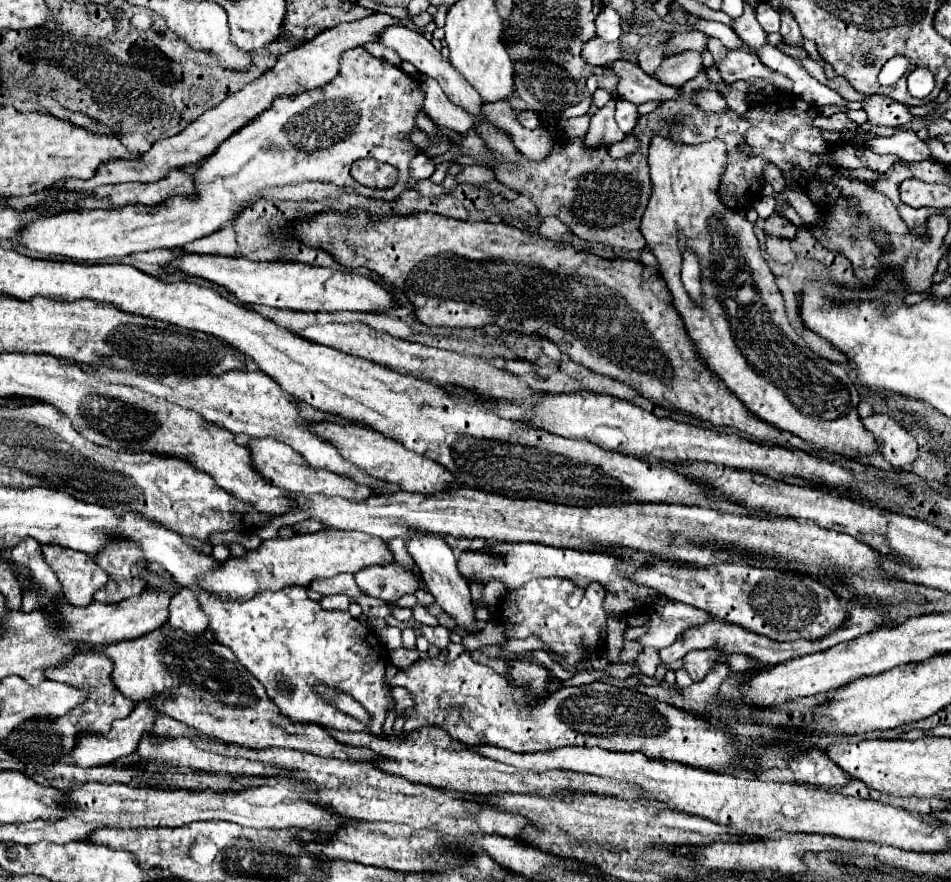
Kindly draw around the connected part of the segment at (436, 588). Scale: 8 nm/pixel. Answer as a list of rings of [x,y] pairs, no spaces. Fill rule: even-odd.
[[[417,533],[417,535],[409,535],[405,537],[407,543],[407,551],[413,557],[413,561],[417,563],[417,567],[421,569],[421,575],[425,579],[427,591],[435,597],[437,605],[451,617],[455,619],[457,627],[465,629],[467,633],[477,633],[477,619],[475,619],[475,607],[473,607],[473,599],[471,599],[471,591],[469,591],[469,581],[465,581],[465,577],[461,577],[457,573],[457,561],[455,555],[451,551],[451,547],[443,541],[441,535],[431,535],[431,533]]]

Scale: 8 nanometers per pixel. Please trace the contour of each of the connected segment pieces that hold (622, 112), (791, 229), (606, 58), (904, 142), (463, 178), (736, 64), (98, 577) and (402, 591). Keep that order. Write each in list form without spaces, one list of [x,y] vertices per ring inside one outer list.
[[[617,101],[615,121],[617,121],[617,125],[619,125],[625,133],[629,133],[629,131],[635,127],[635,123],[639,121],[637,105],[633,105],[633,103],[629,103],[629,101]]]
[[[771,215],[769,219],[765,219],[765,233],[775,235],[775,237],[783,237],[783,239],[793,239],[797,233],[797,227],[781,215]]]
[[[593,39],[593,43],[589,41],[585,47],[583,47],[583,59],[589,63],[589,65],[599,65],[599,67],[605,67],[605,65],[611,65],[613,61],[619,61],[625,57],[623,49],[621,49],[621,43],[619,41],[613,41],[613,43],[607,43],[603,39]]]
[[[903,131],[903,133],[895,133],[891,137],[875,137],[875,139],[867,139],[865,147],[873,153],[885,155],[897,155],[903,161],[925,161],[931,157],[929,147],[913,133],[913,131]]]
[[[471,165],[471,167],[463,167],[457,175],[455,175],[457,183],[471,183],[471,185],[481,185],[487,181],[493,181],[493,173],[487,167],[479,167],[479,165]]]
[[[729,51],[723,61],[715,63],[715,69],[719,71],[721,79],[729,85],[739,79],[763,77],[763,79],[771,79],[783,93],[791,93],[791,87],[793,87],[793,83],[787,77],[779,75],[777,71],[771,71],[755,55],[749,55],[743,51]]]
[[[41,545],[41,553],[45,557],[45,563],[55,571],[55,575],[63,587],[63,597],[71,605],[77,605],[77,607],[89,605],[91,595],[107,583],[107,573],[85,553],[77,553],[73,549],[61,549],[61,545]]]
[[[399,563],[361,569],[355,575],[355,581],[363,593],[383,601],[397,601],[399,597],[415,593],[419,589],[419,577],[415,575],[415,571]]]

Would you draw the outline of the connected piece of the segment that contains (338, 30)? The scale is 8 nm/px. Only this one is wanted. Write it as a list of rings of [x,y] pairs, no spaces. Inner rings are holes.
[[[375,13],[375,15],[365,17],[361,21],[341,23],[341,25],[335,25],[333,29],[327,29],[327,31],[319,33],[313,41],[303,43],[301,47],[291,49],[285,55],[281,55],[271,71],[267,71],[265,75],[261,75],[253,83],[245,85],[239,93],[227,97],[217,107],[205,111],[197,121],[193,121],[179,135],[157,141],[147,153],[143,153],[137,159],[129,159],[129,161],[117,159],[117,161],[103,163],[91,179],[87,179],[87,181],[77,181],[77,179],[69,181],[67,191],[77,191],[79,193],[79,191],[89,191],[89,189],[95,189],[95,187],[101,187],[101,185],[117,185],[117,183],[129,183],[129,181],[153,183],[153,181],[159,181],[161,177],[165,177],[171,169],[183,169],[183,167],[191,167],[191,165],[201,163],[205,157],[211,157],[217,151],[217,147],[227,137],[231,137],[237,129],[245,127],[249,121],[255,121],[265,109],[269,109],[273,99],[285,97],[285,95],[299,95],[303,91],[317,89],[317,87],[329,83],[339,73],[339,57],[341,57],[343,51],[379,41],[381,33],[389,25],[403,25],[403,23],[397,17]]]

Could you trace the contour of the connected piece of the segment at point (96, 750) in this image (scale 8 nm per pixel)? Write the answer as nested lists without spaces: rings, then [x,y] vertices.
[[[137,703],[129,717],[113,721],[113,727],[107,735],[83,735],[83,737],[79,737],[79,741],[77,741],[75,749],[71,751],[69,759],[71,759],[71,763],[75,763],[79,767],[95,767],[95,765],[109,765],[109,763],[113,763],[121,757],[127,757],[137,749],[139,739],[153,727],[153,721],[155,721],[153,705]]]

